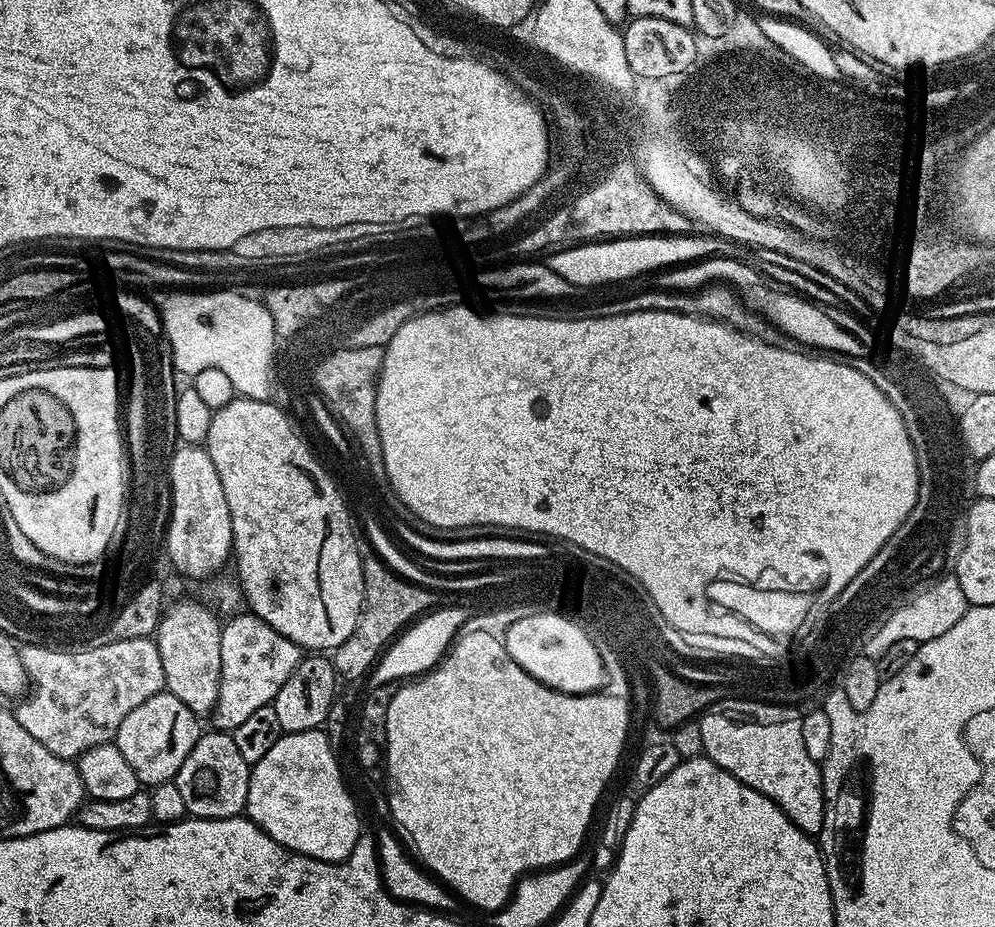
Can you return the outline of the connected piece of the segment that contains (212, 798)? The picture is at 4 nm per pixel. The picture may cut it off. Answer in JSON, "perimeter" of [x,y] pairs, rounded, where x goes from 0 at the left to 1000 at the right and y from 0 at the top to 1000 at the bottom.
{"perimeter":[[[225,787],[212,789],[201,793],[195,809],[187,813],[187,822],[183,822],[175,843],[187,864],[189,880],[202,885],[222,885],[242,879],[251,844],[251,826],[247,818],[243,818],[239,805],[235,805],[232,792]]]}

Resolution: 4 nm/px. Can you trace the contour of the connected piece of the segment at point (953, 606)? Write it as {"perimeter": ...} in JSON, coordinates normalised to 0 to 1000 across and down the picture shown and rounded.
{"perimeter":[[[959,619],[946,620],[944,624],[938,625],[932,632],[926,633],[918,647],[910,646],[908,652],[891,667],[890,671],[883,676],[882,682],[877,687],[867,691],[866,707],[874,710],[879,714],[886,710],[886,706],[893,701],[898,693],[908,689],[921,689],[924,693],[931,693],[935,688],[943,688],[943,684],[951,684],[951,680],[955,680],[955,675],[959,675],[959,671],[963,671],[963,667],[967,667],[967,662],[971,662],[974,656],[971,641],[967,641],[967,632],[963,628],[963,624]]]}

